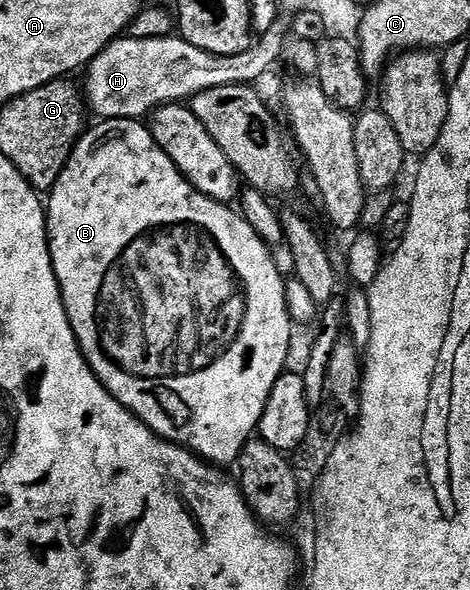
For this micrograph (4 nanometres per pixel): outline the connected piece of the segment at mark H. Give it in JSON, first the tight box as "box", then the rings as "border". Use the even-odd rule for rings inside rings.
{"box":[89,35,239,119],"border":[[[130,35],[120,36],[118,39],[111,42],[110,45],[106,45],[99,54],[96,55],[94,59],[91,60],[89,66],[89,72],[91,72],[91,101],[89,97],[89,105],[96,109],[97,112],[103,119],[108,118],[130,118],[138,119],[137,117],[146,118],[152,110],[157,109],[162,105],[173,105],[176,103],[186,102],[188,99],[195,96],[196,93],[205,90],[211,90],[213,87],[225,86],[225,85],[234,85],[238,82],[239,77],[236,77],[235,74],[229,73],[227,69],[228,60],[226,58],[213,55],[204,50],[199,50],[195,46],[191,46],[189,43],[183,41],[183,39],[178,35],[170,35],[166,37],[155,37],[155,38],[137,38]]]}

